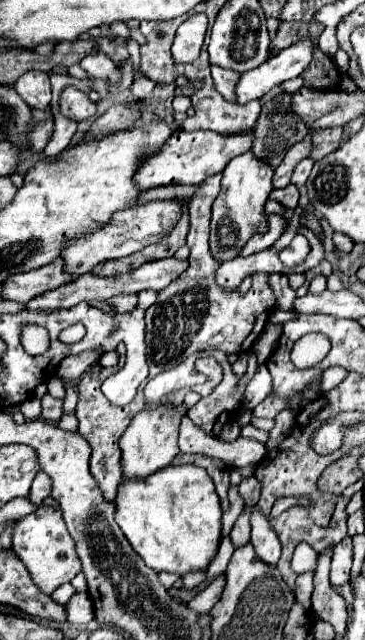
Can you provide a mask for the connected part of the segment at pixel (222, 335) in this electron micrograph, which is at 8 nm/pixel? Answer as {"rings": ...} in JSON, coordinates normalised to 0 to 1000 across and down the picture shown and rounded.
{"rings":[[[578,273],[556,283],[529,308],[518,311],[518,336],[523,336],[523,358],[512,367],[512,386],[523,389],[518,420],[479,436],[463,448],[436,455],[436,467],[425,477],[403,483],[403,564],[408,564],[408,586],[425,589],[430,583],[490,570],[523,552],[562,548],[562,545],[605,545],[627,552],[660,552],[671,530],[693,517],[693,536],[721,520],[737,492],[753,483],[753,458],[734,445],[734,428],[704,425],[690,430],[690,445],[671,464],[644,458],[611,458],[600,445],[589,445],[589,420],[600,411],[573,395],[573,342],[578,342],[578,320],[600,305],[605,273]]]}

